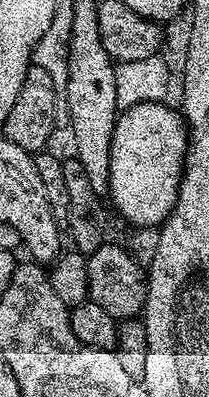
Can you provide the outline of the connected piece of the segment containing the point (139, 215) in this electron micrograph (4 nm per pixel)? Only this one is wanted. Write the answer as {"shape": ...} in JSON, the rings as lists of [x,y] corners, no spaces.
{"shape":[[[162,101],[132,105],[114,123],[108,199],[128,222],[138,227],[157,228],[170,216],[182,180],[188,128],[181,110],[173,111],[166,105]]]}

